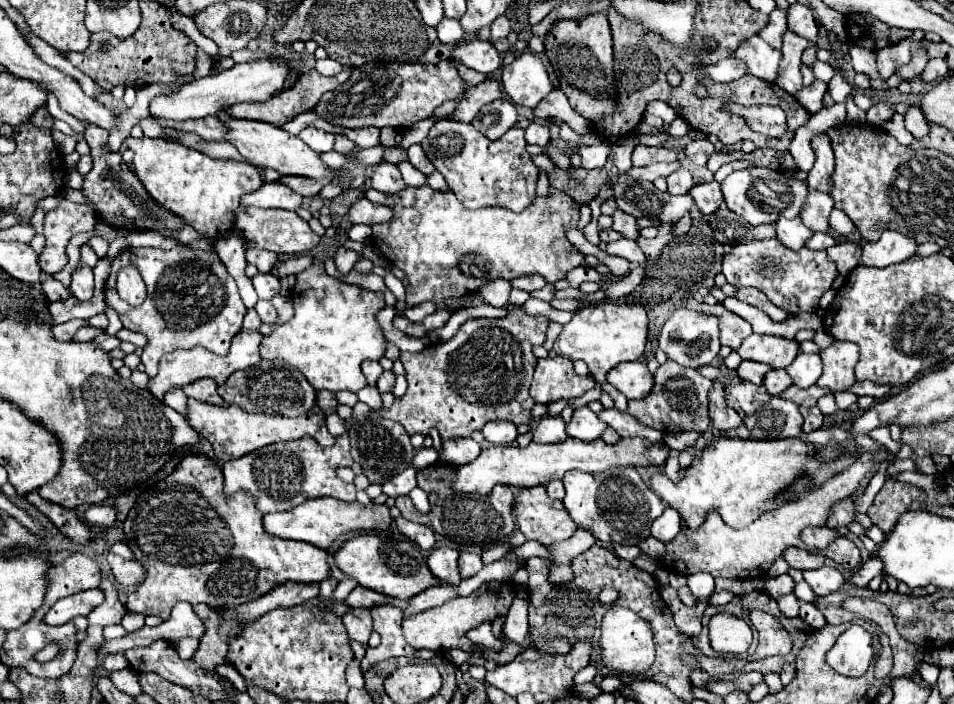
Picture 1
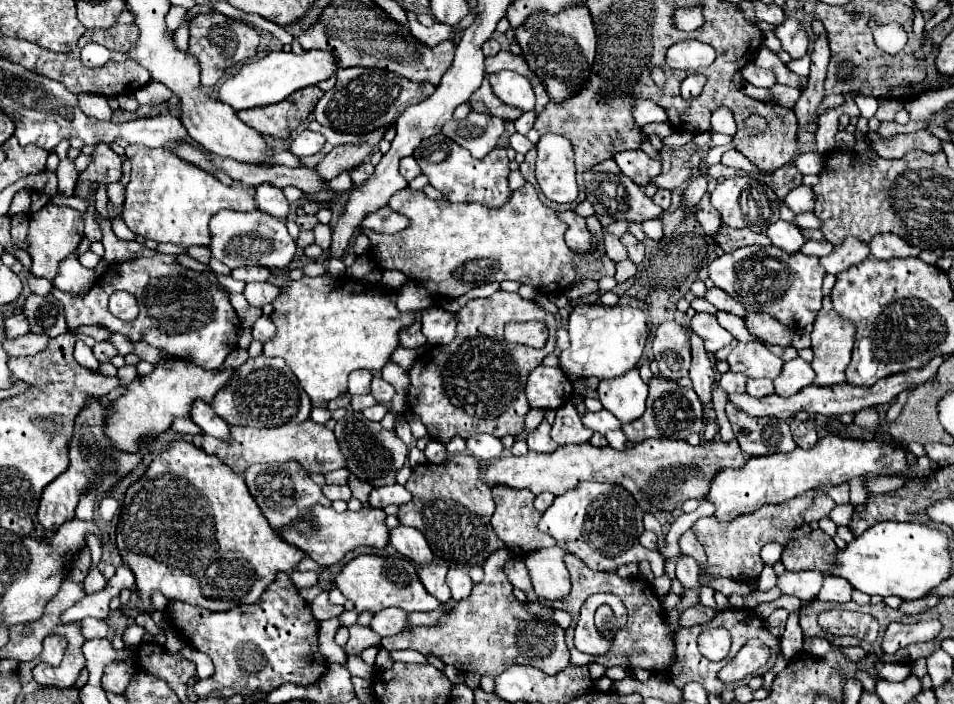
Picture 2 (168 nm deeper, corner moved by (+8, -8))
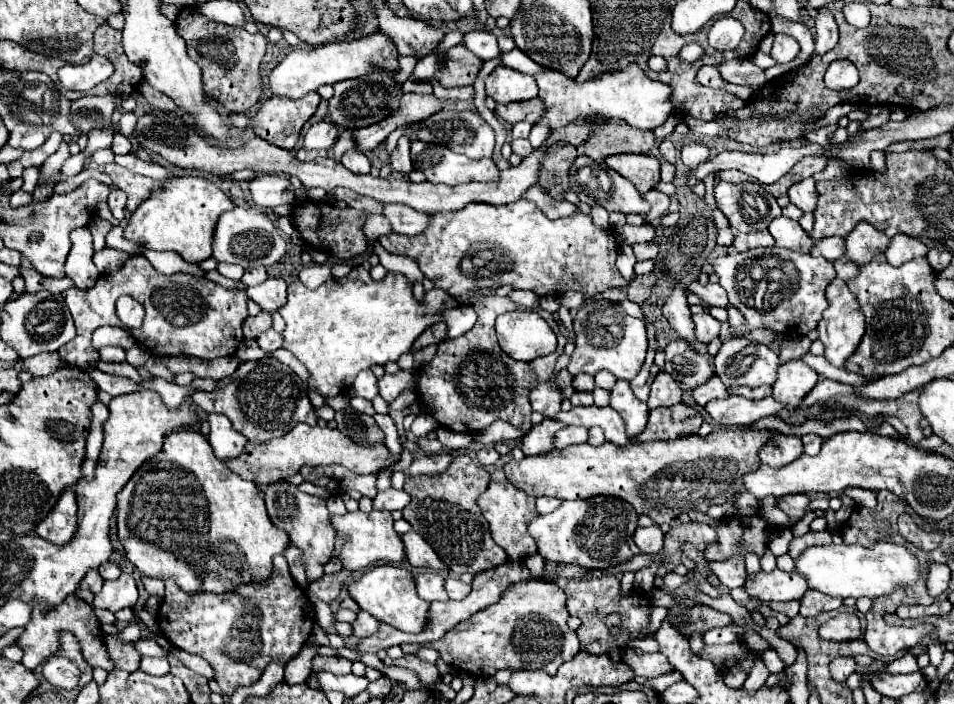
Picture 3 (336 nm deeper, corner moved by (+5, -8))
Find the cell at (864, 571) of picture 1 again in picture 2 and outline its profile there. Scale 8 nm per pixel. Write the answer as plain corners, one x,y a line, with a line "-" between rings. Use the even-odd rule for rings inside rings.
827,575
825,581
823,581
823,589
819,591
819,597
817,599
819,601
847,603
847,601
851,601
851,591
853,591
853,587
849,585
849,581

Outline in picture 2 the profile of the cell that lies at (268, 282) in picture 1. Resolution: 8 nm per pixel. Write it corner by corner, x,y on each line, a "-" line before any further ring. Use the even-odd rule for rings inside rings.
269,281
265,283
247,283
243,295
247,297
247,301
255,307
263,307
267,303
271,303
273,299
277,299
277,295
281,293
281,289

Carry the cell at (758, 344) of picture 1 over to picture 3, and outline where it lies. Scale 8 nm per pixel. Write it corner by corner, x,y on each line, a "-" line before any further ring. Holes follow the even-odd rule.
732,339
724,343
714,357
716,375
728,387
774,385
778,377
780,359
766,345
746,339

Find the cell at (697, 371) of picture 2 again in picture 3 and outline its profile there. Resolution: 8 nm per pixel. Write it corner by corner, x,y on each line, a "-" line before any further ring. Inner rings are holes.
676,285
676,287
674,287
672,295
670,295
668,301
664,303
662,313
664,313
664,317
668,319
668,323
674,327
674,331
676,331
680,337
684,337
692,349
696,349
694,321
692,321
690,305
686,303
686,291
684,291
682,285

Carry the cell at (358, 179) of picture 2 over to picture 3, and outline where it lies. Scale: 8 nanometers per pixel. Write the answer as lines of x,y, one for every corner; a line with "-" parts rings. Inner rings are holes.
346,151
342,157
342,165
352,173
370,173
370,161
360,151

